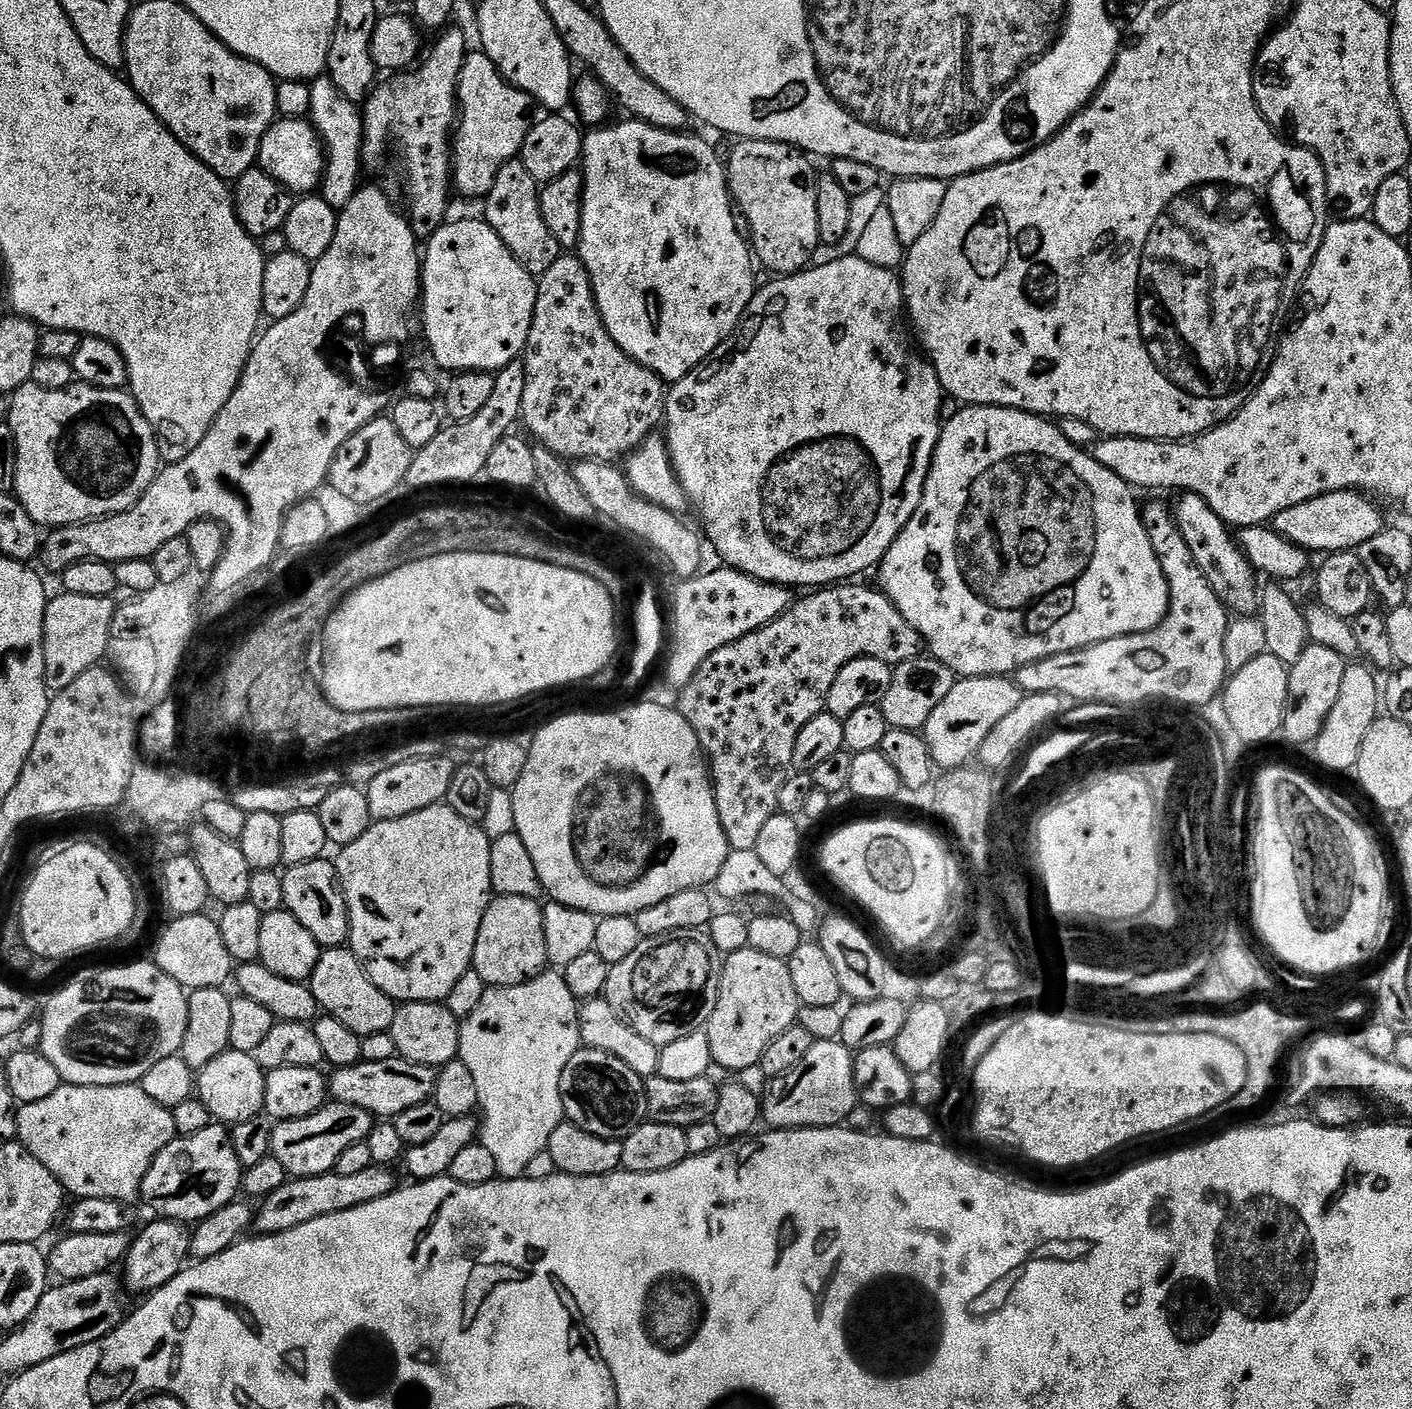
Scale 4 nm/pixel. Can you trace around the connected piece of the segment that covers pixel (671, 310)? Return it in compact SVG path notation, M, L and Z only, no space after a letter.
M624 118L621 124L605 123L591 129L592 133L584 136L582 153L582 175L584 177L584 197L582 198L582 230L578 255L584 263L588 277L594 290L596 305L600 311L602 322L618 342L618 346L627 356L634 358L642 366L646 366L654 374L658 374L665 382L675 382L686 378L690 370L704 363L726 338L730 338L740 320L744 317L746 306L750 306L752 296L756 293L758 281L752 273L754 256L750 251L749 241L738 230L734 230L734 201L728 190L728 174L725 161L700 136L691 136L691 131L671 132L658 126L650 126L635 118Z

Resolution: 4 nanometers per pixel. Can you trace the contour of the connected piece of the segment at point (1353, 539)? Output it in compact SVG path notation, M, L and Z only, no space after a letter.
M1327 492L1325 496L1302 502L1298 506L1290 506L1290 510L1282 510L1282 514L1275 518L1274 527L1278 535L1285 536L1309 554L1351 552L1359 550L1362 542L1374 538L1374 534L1385 528L1386 520L1380 513L1379 506L1381 507L1375 499L1369 498L1363 492Z

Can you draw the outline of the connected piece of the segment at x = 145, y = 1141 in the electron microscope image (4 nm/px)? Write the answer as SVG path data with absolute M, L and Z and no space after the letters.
M61 1083L60 1088L54 1090L54 1094L41 1098L39 1102L19 1105L16 1113L15 1139L18 1143L26 1150L30 1150L30 1154L34 1154L34 1158L38 1158L38 1162L42 1162L42 1166L46 1166L46 1170L50 1170L50 1174L54 1174L54 1178L58 1178L58 1182L64 1187L64 1191L69 1197L82 1200L86 1198L110 1198L128 1204L132 1202L132 1199L137 1199L140 1196L142 1182L146 1178L146 1170L150 1170L152 1165L152 1159L176 1137L172 1109L158 1106L158 1102L154 1102L154 1098L150 1098L150 1094L146 1094L146 1090L142 1090L139 1083L119 1084L118 1086L78 1086L77 1084Z

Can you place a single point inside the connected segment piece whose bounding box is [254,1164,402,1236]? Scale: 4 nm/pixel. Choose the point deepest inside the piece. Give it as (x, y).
(299, 1200)

